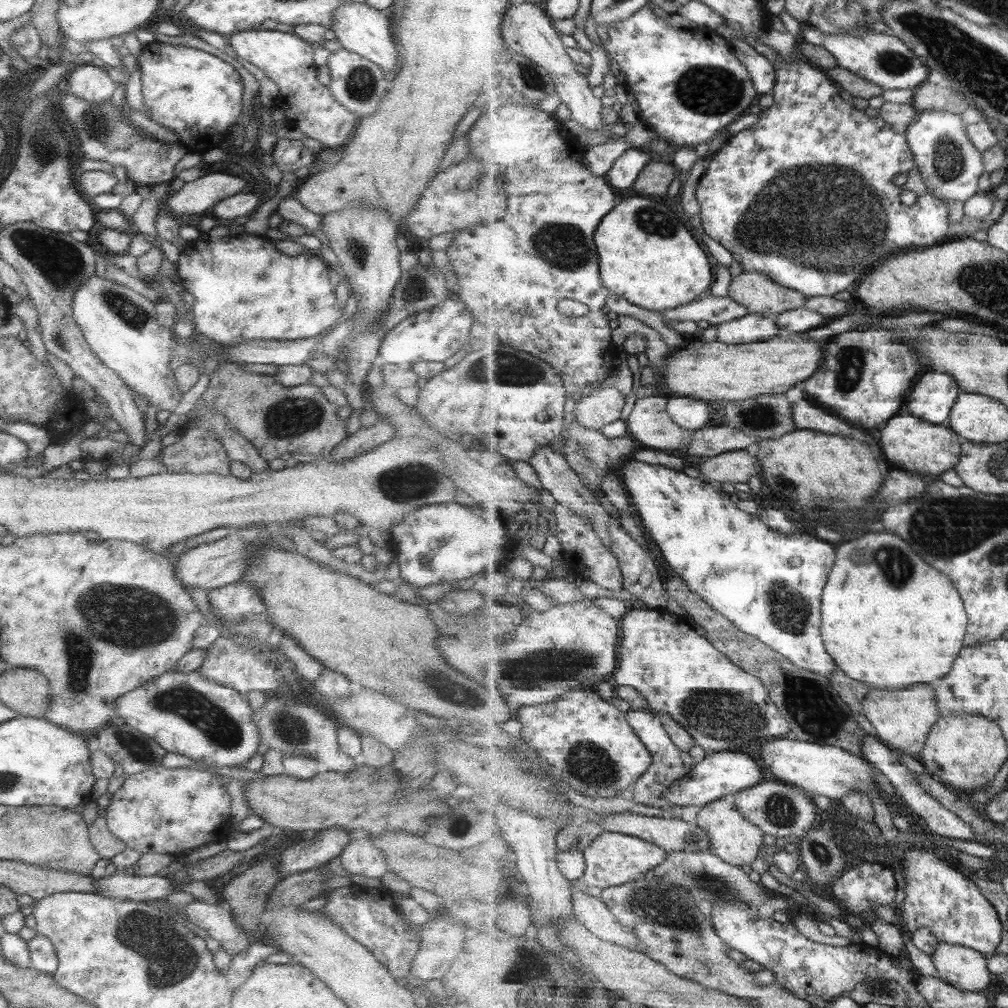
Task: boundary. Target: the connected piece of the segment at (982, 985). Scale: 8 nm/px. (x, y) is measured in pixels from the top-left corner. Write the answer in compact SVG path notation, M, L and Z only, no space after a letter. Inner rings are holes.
M937 941L938 945L931 959L945 982L962 991L982 993L998 983L988 968L987 956L982 952L958 944Z

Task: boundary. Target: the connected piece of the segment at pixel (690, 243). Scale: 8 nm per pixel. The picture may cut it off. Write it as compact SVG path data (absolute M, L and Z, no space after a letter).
M625 198L607 214L594 236L606 288L632 304L654 311L669 311L699 300L715 280L707 252L669 208L668 198Z

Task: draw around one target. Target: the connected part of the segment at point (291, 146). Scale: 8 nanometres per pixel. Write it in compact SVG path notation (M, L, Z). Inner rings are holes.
M276 140L271 152L273 165L283 172L295 173L297 169L308 168L314 160L315 154L301 144L300 140Z

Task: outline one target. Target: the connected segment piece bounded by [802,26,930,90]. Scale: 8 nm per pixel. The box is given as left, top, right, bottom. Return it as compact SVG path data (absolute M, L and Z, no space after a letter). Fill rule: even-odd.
M807 26L802 30L802 36L811 44L825 47L837 58L837 64L846 68L869 82L874 82L882 86L885 90L914 90L919 85L925 83L925 78L929 74L929 68L919 58L917 54L904 40L895 35L867 30L865 27L845 32L838 31L837 34L825 34L818 28Z

